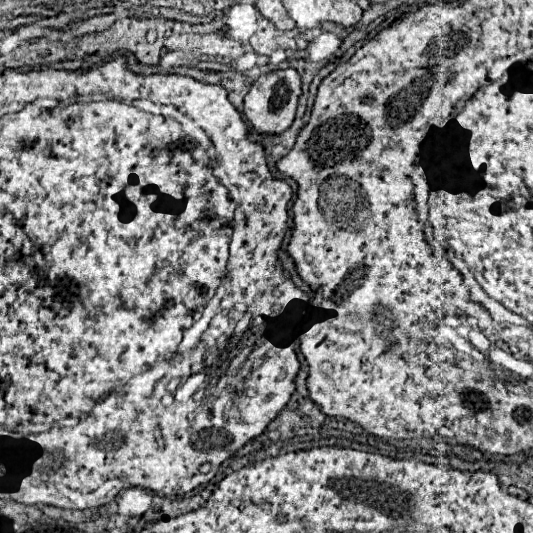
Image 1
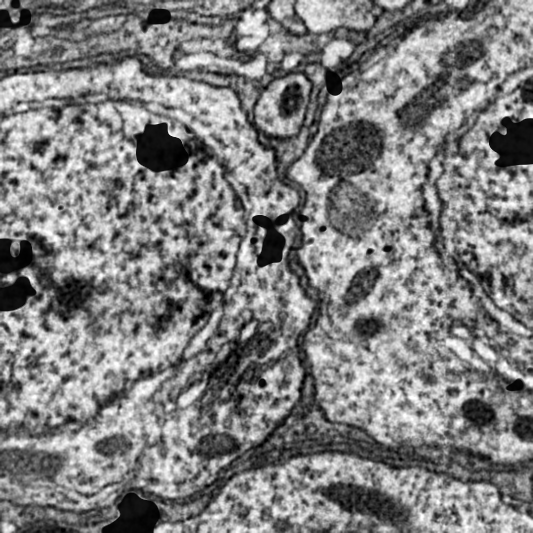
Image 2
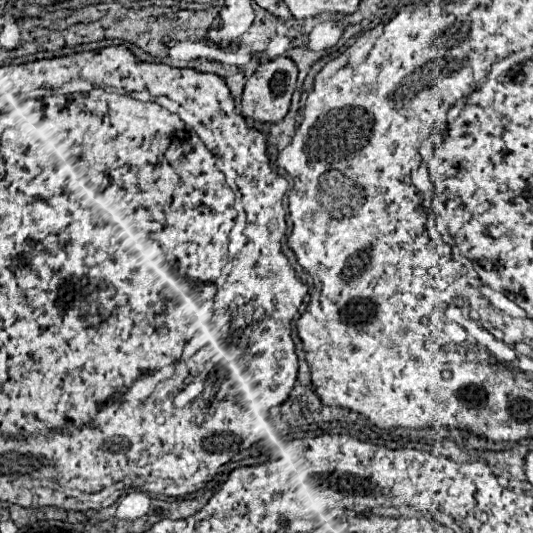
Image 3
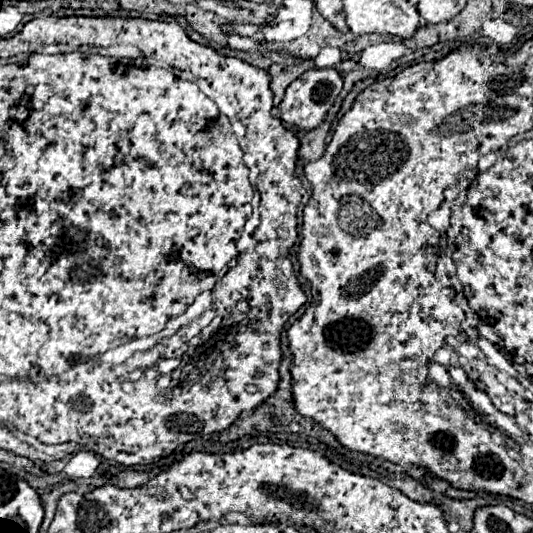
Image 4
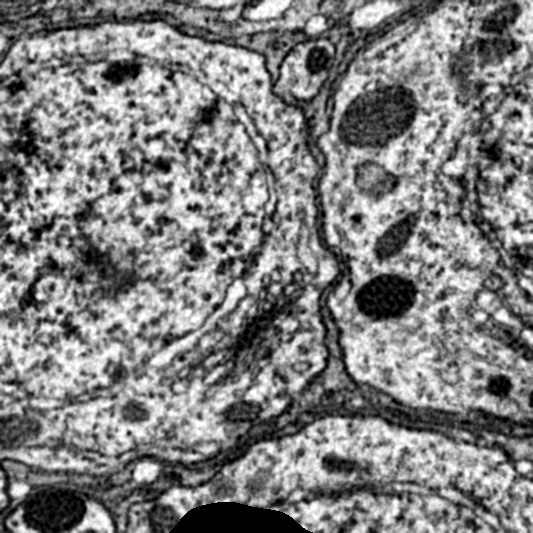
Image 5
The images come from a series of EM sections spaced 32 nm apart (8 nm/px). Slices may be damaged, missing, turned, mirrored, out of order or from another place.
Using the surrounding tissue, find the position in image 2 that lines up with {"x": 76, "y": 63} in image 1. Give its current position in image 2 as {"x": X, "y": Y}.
{"x": 87, "y": 67}

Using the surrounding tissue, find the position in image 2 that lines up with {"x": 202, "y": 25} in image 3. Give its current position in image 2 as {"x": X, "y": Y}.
{"x": 217, "y": 35}

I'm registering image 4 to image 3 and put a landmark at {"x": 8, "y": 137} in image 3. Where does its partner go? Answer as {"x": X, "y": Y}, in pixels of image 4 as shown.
{"x": 40, "y": 80}

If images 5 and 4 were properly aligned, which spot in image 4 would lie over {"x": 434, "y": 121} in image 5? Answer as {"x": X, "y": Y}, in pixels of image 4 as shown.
{"x": 428, "y": 170}

